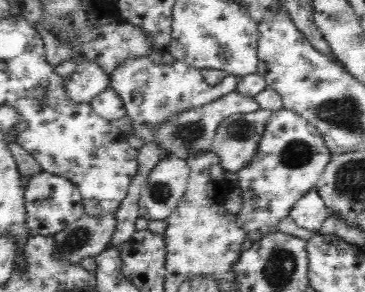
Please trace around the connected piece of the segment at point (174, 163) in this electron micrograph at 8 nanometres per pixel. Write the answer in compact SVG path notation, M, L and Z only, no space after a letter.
M163 156L147 175L139 199L139 216L147 220L165 220L183 198L189 177L186 160Z

